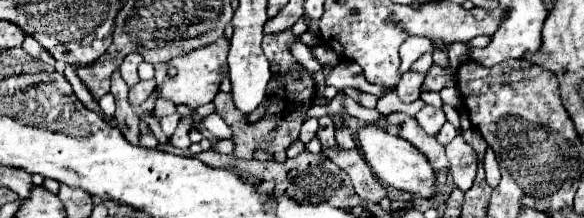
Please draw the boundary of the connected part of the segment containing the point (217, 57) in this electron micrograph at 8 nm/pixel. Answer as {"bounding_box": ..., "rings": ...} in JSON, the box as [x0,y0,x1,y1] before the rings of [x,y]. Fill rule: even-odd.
{"bounding_box":[156,35,230,109],"rings":[[[222,35],[220,39],[216,39],[214,43],[194,49],[188,55],[176,57],[172,59],[172,63],[156,63],[156,83],[158,83],[158,97],[166,97],[172,99],[174,103],[182,103],[188,105],[190,109],[196,109],[204,103],[210,103],[216,93],[220,91],[220,83],[226,77],[226,69],[228,69],[228,51],[230,51],[230,39],[226,35]],[[174,67],[178,69],[176,77],[168,77],[168,69]]]}

